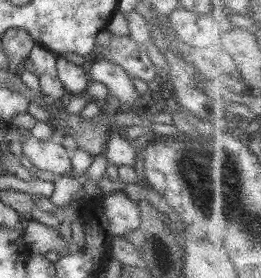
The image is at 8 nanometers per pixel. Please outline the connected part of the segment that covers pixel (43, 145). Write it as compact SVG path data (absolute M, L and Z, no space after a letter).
M27 133L21 140L22 154L39 170L52 172L54 176L68 174L72 166L68 149L64 144L57 144L55 140L37 140Z

